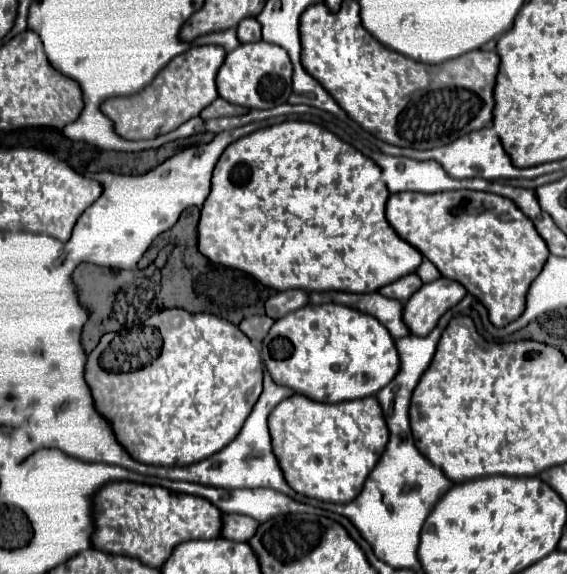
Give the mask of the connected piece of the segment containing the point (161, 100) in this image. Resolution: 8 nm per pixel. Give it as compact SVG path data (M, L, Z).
M205 45L205 47L191 47L189 51L173 57L165 69L161 69L157 73L157 77L139 93L131 95L131 97L111 97L107 101L101 103L101 113L107 115L113 121L113 129L119 137L129 139L129 141L137 141L137 139L155 139L157 135L169 133L173 129L177 129L179 125L183 125L185 121L189 121L191 117L197 117L201 113L203 107L207 107L211 101L215 101L217 95L217 85L215 85L215 75L221 67L225 59L225 51L223 47L217 45Z

